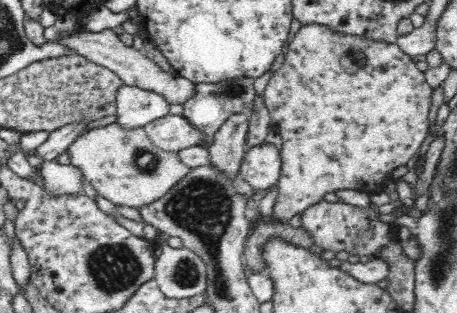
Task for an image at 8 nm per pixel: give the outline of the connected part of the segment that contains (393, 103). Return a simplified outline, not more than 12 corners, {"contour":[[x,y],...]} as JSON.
{"contour":[[303,25],[263,96],[274,224],[380,193],[433,88],[397,43]]}

